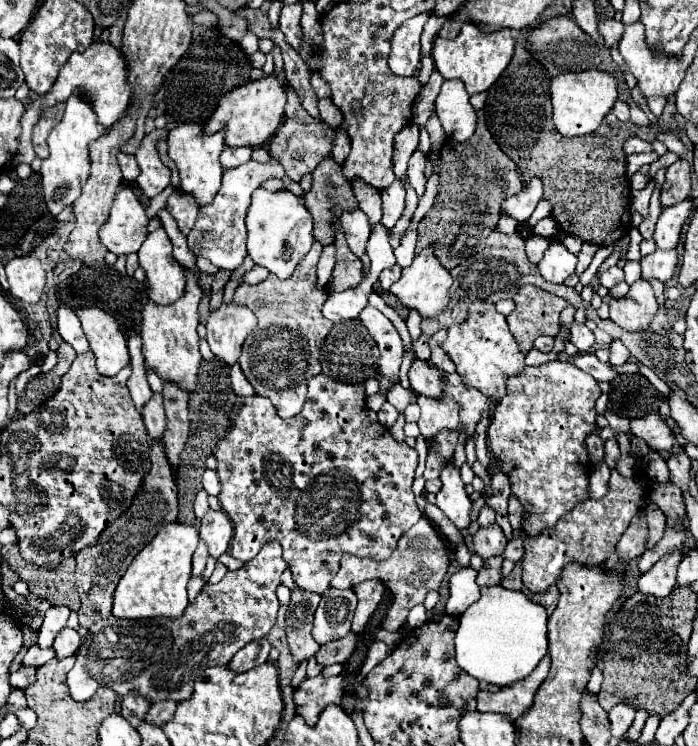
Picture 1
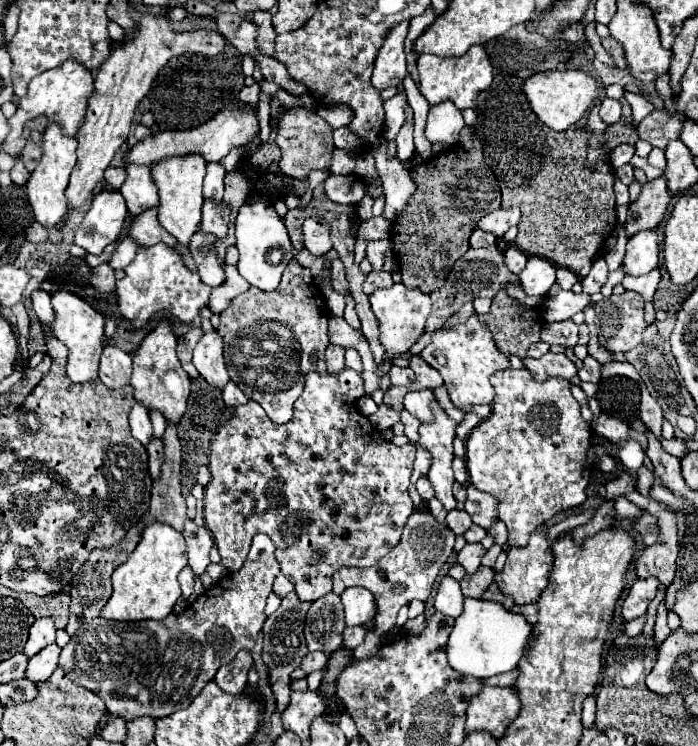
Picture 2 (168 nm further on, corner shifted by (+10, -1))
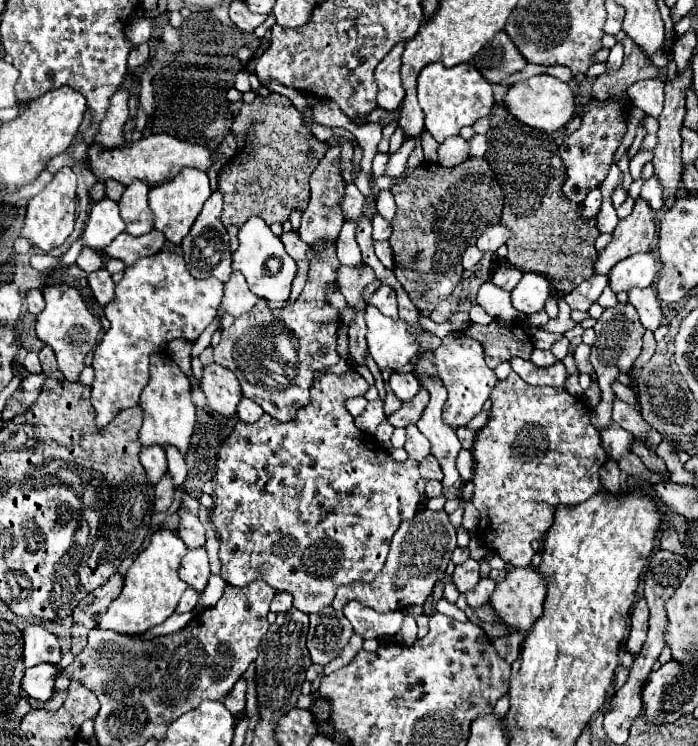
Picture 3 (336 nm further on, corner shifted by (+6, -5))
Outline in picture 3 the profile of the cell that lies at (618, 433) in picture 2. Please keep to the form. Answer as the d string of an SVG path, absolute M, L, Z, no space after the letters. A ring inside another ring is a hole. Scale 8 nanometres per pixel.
M618 303L614 309L606 309L602 313L602 317L596 321L594 325L596 331L596 341L592 345L592 353L590 353L590 363L594 367L598 385L602 389L602 401L592 409L592 423L596 429L604 429L606 425L612 423L612 401L614 401L614 391L612 391L612 383L618 381L620 373L630 373L634 359L640 355L642 351L642 335L644 335L644 327L640 325L638 313L632 305L622 305Z

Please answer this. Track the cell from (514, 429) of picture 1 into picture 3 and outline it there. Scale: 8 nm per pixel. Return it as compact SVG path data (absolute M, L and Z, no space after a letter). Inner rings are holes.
M516 373L498 381L490 393L492 409L488 423L478 431L474 441L474 495L472 503L480 513L478 537L512 567L528 567L534 555L532 541L542 539L552 525L554 507L558 503L578 505L600 491L600 467L608 455L600 445L600 431L590 421L590 409L580 397L572 397L566 389L532 387Z

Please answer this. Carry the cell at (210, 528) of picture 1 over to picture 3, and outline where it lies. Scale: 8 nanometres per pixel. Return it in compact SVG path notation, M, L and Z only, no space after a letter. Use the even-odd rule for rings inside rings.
M190 549L186 553L186 557L180 563L180 571L178 571L180 579L186 581L194 591L204 591L206 583L208 583L208 575L210 575L210 565L208 565L208 555L206 549Z

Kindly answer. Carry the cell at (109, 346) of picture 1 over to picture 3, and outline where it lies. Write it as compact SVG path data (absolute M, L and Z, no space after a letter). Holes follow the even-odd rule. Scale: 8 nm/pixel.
M52 285L44 287L44 301L46 307L44 311L36 317L36 335L38 339L52 347L56 353L58 369L62 371L66 381L78 381L80 371L84 369L84 357L96 349L98 337L100 337L100 321L88 311L86 303L82 301L78 289L68 287L68 285Z

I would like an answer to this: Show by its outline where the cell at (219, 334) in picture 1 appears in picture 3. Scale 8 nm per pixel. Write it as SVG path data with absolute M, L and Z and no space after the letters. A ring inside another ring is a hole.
M212 363L210 367L204 367L200 385L206 395L208 407L212 411L216 411L224 417L236 415L236 405L242 397L242 391L240 391L240 383L228 369L224 369L222 365L216 365L216 363Z

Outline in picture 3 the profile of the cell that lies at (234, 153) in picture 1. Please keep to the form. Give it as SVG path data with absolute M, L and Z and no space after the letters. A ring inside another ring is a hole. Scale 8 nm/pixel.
M214 191L210 195L210 199L204 203L202 213L198 215L196 223L192 225L190 233L184 237L184 261L188 265L188 271L196 277L196 279L208 279L208 277L216 277L218 281L228 281L232 275L232 267L230 267L230 243L228 243L228 233L226 227L220 221L220 213L222 213L222 195L220 191Z

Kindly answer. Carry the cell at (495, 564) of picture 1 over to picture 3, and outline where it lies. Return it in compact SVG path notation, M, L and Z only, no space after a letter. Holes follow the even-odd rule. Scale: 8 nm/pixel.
M490 577L480 579L480 583L478 583L474 589L470 589L470 591L466 593L468 605L474 607L474 609L486 605L488 599L490 599L490 595L492 595L492 591L494 591L494 587L496 587L496 583L494 583Z

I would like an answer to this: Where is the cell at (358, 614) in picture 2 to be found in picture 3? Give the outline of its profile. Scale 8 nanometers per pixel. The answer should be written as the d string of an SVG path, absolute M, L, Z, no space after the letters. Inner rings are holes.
M350 601L344 607L346 619L352 623L354 631L364 639L378 639L386 635L396 635L402 627L404 615L400 611L394 613L376 613L360 601Z

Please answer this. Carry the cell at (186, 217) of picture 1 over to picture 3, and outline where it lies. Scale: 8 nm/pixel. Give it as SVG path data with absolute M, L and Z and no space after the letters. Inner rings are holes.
M152 229L146 235L132 237L128 233L120 233L108 247L104 247L104 255L122 261L126 267L132 267L140 257L156 255L166 243L164 233Z

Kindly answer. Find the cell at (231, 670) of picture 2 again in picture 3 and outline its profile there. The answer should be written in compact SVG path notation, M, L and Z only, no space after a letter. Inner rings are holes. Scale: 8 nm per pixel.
M240 679L234 689L226 695L224 699L224 705L226 709L232 713L232 715L240 715L244 711L244 695L246 695L246 681Z

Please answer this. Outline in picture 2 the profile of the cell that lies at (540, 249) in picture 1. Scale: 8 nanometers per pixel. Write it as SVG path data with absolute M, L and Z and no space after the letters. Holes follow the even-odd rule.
M510 245L506 249L504 257L506 257L506 265L512 273L520 273L526 267L526 261L528 261L528 255L524 251L520 251L516 245Z

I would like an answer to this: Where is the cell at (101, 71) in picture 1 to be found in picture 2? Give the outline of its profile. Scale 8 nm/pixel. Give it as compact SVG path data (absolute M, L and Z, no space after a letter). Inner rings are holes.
M72 59L64 61L56 69L40 73L38 77L34 77L30 81L28 95L20 99L16 113L8 119L12 131L8 133L2 149L8 151L10 155L20 155L20 151L24 147L24 135L22 135L24 123L30 121L30 119L36 119L38 115L48 115L48 121L62 123L64 133L76 135L80 125L82 125L82 121L84 121L84 115L86 115L86 109L88 109L88 101L94 95L94 91L96 91L96 87L94 87L92 71L88 71L84 65L80 65L78 61L72 61Z

